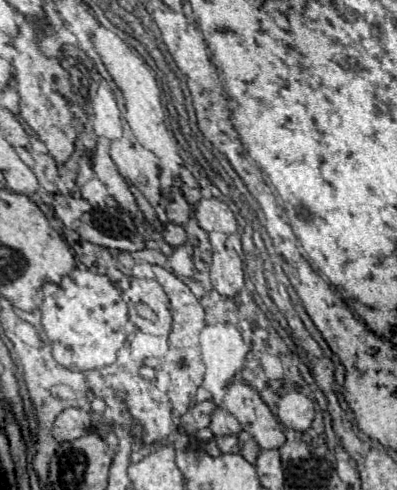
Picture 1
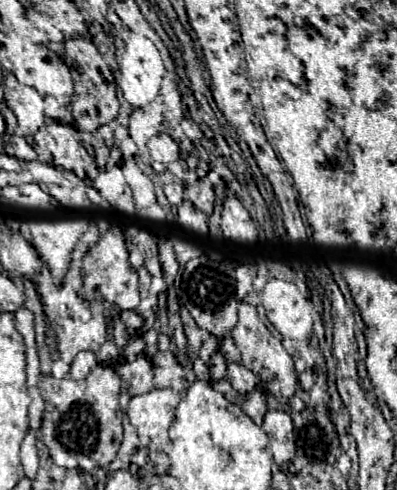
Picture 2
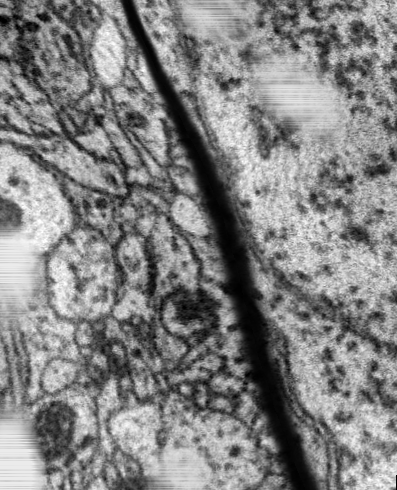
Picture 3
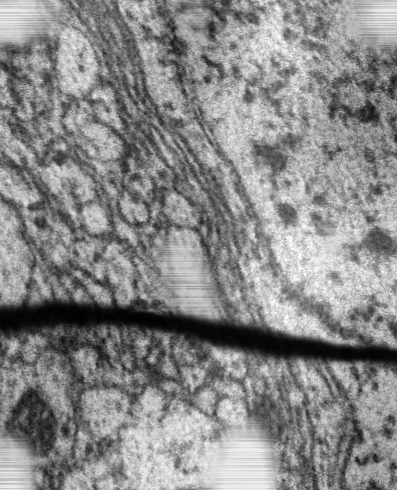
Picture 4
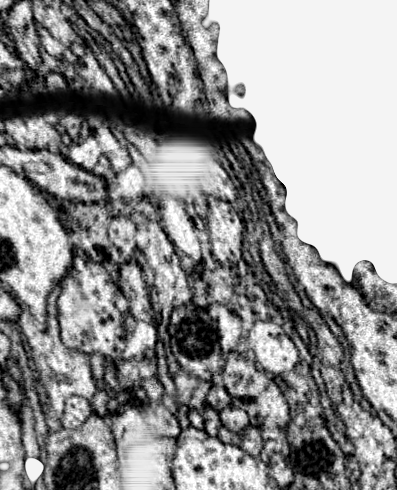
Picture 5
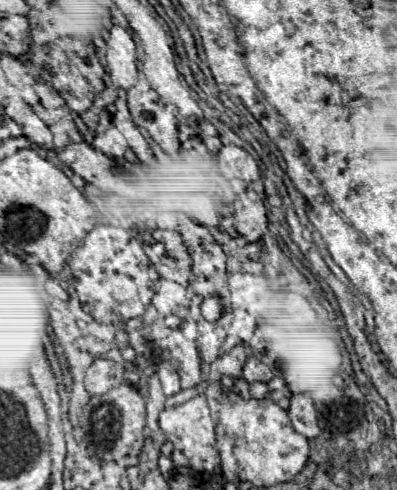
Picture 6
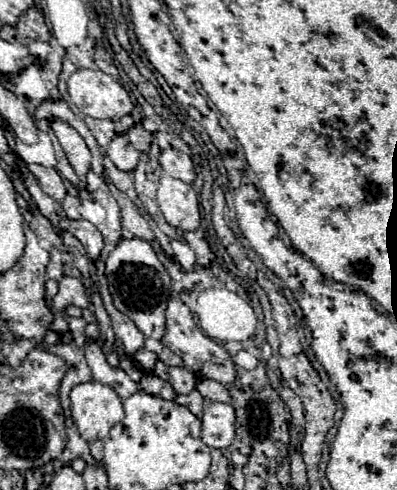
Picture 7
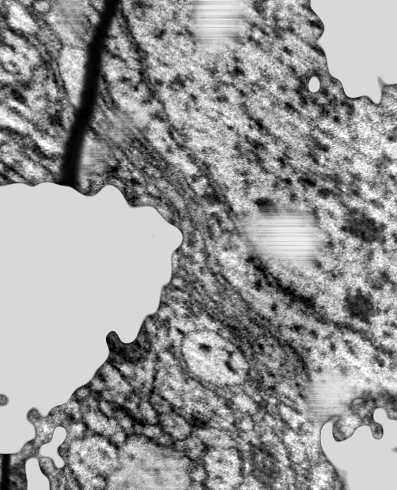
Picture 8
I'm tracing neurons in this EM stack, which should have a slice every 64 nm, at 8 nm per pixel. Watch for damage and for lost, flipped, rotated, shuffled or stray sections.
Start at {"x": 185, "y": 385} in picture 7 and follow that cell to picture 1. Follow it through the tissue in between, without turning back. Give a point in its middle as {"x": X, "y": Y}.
{"x": 223, "y": 423}

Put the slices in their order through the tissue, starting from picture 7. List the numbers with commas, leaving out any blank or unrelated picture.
7, 8, 4, 2, 5, 3, 6, 1

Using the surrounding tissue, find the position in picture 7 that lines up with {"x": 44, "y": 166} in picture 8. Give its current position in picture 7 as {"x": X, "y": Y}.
{"x": 24, "y": 103}

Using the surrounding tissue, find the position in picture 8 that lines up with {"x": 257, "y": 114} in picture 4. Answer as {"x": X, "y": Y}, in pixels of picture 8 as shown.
{"x": 230, "y": 117}

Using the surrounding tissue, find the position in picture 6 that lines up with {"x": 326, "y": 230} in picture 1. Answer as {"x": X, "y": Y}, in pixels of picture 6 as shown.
{"x": 346, "y": 171}

